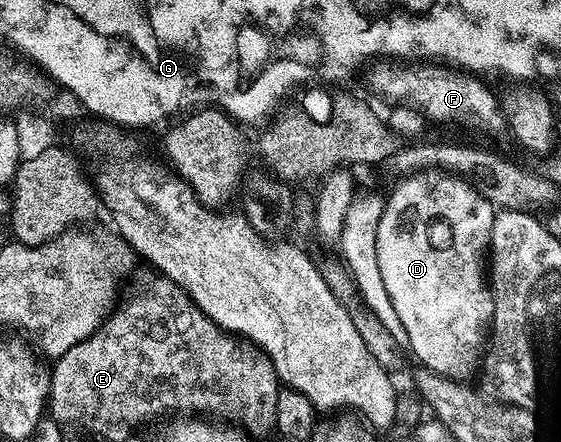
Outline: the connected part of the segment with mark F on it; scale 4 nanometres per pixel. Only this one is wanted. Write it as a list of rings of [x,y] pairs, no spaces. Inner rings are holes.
[[[380,62],[372,72],[374,91],[393,105],[409,104],[423,114],[425,121],[457,124],[480,136],[500,136],[509,131],[508,118],[501,101],[487,88],[479,75],[453,70],[436,62]]]

